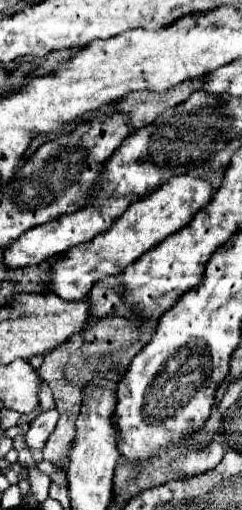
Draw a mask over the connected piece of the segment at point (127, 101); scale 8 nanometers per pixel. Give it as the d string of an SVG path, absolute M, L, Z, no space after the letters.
M198 77L198 79L182 81L180 85L168 89L164 93L158 93L158 91L134 91L134 93L128 93L120 101L118 111L128 113L130 115L130 125L134 129L138 129L138 127L144 127L146 123L154 121L166 109L176 107L178 103L186 101L188 95L202 89L204 83L206 83L206 79Z

